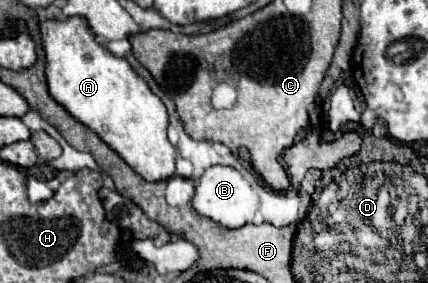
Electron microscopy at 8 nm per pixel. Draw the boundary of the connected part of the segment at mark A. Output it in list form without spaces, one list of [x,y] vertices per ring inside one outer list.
[[[79,18],[41,22],[45,76],[49,94],[79,122],[95,130],[127,166],[147,182],[163,182],[175,174],[177,148],[167,140],[167,108],[149,90],[125,58],[117,58],[91,38]]]

